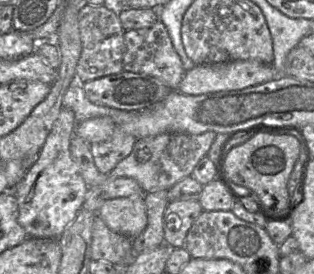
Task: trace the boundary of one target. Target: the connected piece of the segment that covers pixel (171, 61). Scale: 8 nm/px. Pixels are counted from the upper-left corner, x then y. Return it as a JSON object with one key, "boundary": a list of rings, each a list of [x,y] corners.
{"boundary":[[[161,21],[149,28],[140,28],[124,32],[125,51],[123,70],[147,74],[161,80],[171,90],[177,90],[185,74],[182,62],[176,53],[166,27]]]}

